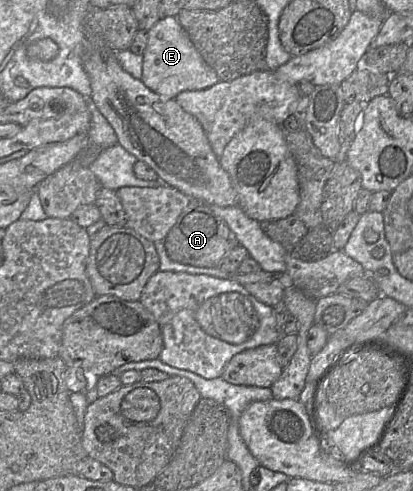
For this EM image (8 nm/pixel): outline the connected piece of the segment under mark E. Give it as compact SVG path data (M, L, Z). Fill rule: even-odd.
M175 16L161 18L147 31L147 35L141 81L153 92L175 99L182 91L207 89L220 81L216 71L205 62Z

